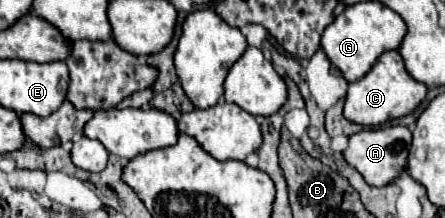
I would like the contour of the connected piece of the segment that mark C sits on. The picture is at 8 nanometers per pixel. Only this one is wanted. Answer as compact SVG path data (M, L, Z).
M386 51L378 57L372 69L358 81L348 83L348 93L344 99L344 117L352 123L360 123L366 127L376 127L390 119L404 117L412 113L420 101L426 97L428 87L416 79L412 79L402 63L398 51Z

